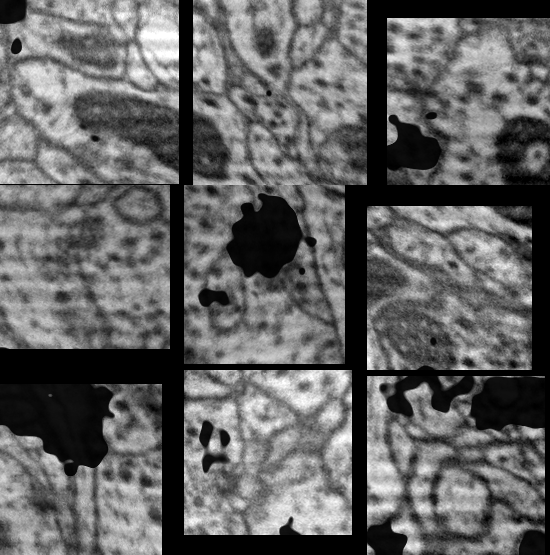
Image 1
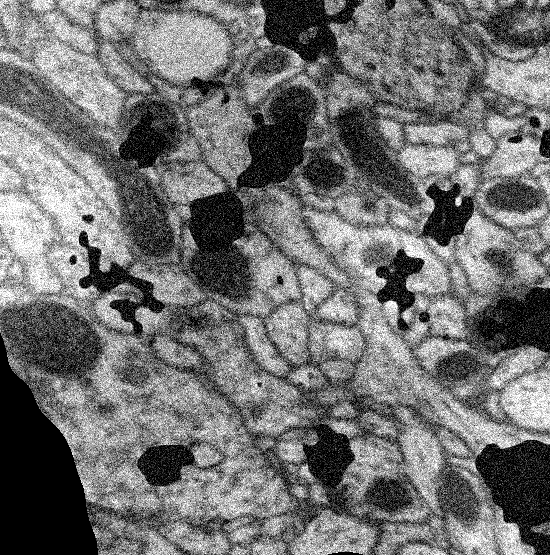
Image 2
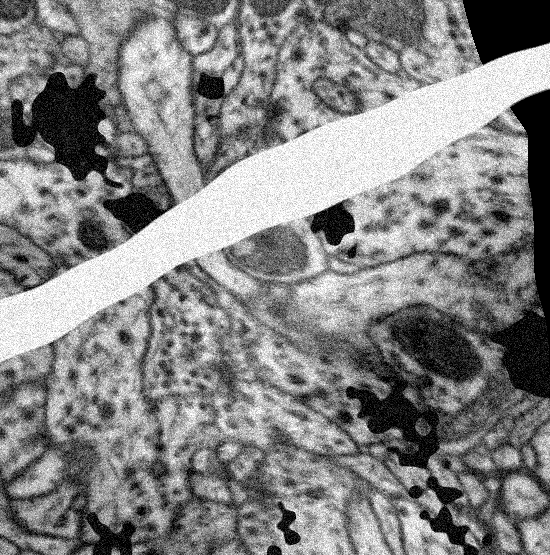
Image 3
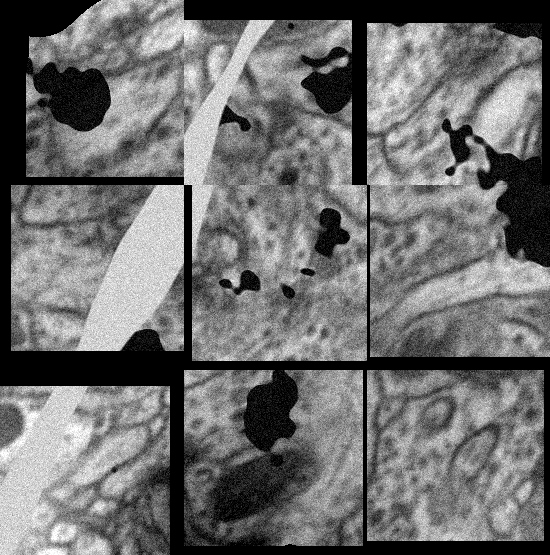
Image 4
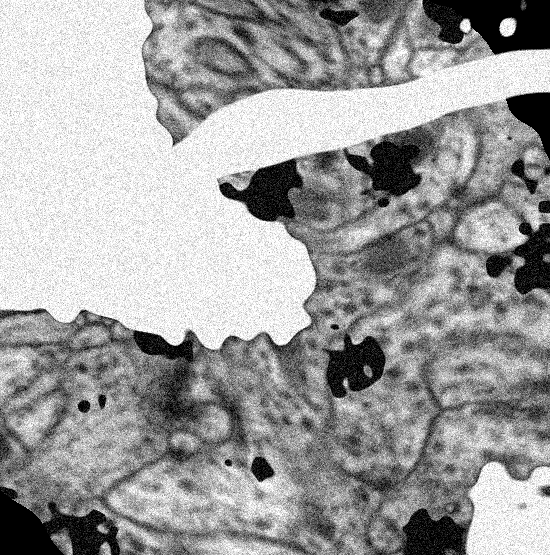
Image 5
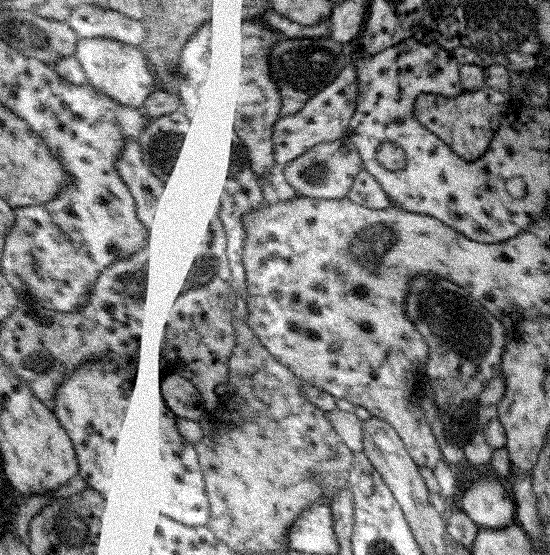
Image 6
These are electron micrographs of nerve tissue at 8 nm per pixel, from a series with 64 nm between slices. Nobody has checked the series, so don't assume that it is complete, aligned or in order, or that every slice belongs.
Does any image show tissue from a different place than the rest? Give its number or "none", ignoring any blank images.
2

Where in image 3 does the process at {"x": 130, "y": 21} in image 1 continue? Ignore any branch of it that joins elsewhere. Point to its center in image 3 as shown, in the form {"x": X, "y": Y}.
{"x": 28, "y": 94}

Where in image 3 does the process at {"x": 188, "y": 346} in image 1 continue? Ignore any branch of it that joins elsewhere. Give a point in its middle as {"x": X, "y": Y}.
{"x": 98, "y": 380}

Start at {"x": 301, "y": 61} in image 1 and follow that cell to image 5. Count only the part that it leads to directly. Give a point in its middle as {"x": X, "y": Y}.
{"x": 397, "y": 54}

